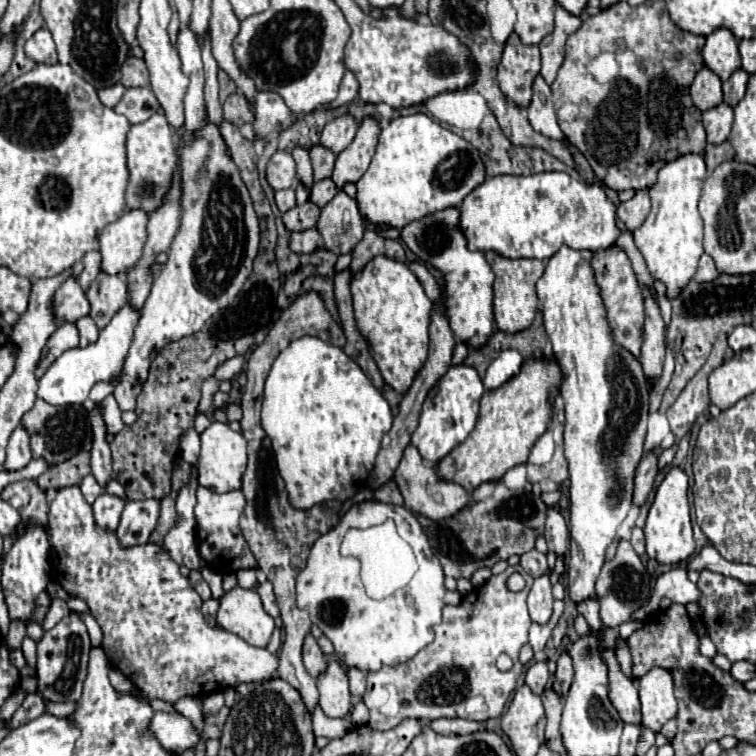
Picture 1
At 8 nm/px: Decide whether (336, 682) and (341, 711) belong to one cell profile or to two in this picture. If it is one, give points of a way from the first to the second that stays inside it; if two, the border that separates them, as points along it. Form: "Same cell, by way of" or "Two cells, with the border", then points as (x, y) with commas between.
Same cell, by way of (337, 698)

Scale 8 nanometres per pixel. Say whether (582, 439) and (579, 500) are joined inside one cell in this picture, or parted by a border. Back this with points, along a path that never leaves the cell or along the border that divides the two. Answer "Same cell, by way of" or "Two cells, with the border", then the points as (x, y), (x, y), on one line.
Same cell, by way of (580, 470)

